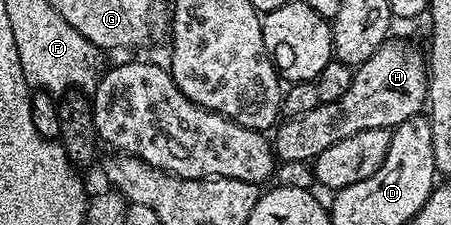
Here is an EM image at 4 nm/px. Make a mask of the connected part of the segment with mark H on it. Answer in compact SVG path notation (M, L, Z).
M388 39L367 61L354 69L352 87L339 101L320 103L308 115L283 120L273 130L272 144L279 162L309 161L319 157L332 143L356 135L356 131L389 129L393 131L404 119L423 112L426 105L428 61L406 41Z

